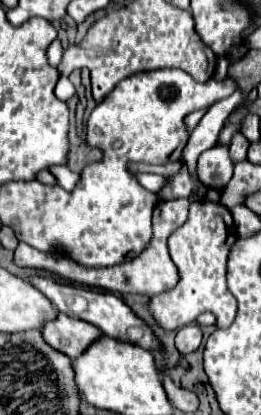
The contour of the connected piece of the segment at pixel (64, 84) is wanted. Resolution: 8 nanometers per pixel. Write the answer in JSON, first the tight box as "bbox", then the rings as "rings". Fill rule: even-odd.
{"bbox":[54,76,74,100],"rings":[[[62,76],[62,78],[58,80],[58,84],[56,84],[54,94],[56,94],[60,100],[68,100],[70,96],[74,96],[74,86],[72,86],[72,82],[70,82],[66,76]]]}

